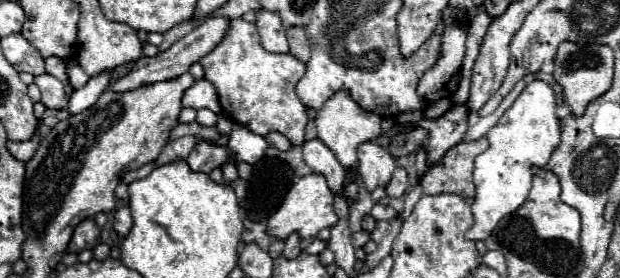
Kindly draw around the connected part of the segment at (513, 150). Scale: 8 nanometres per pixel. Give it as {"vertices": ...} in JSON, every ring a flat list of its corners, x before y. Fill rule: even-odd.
{"vertices":[[535,79,523,89,523,93,503,113,503,117,489,129,489,149,475,157,473,179,477,195,471,205,475,223,465,233,465,237,469,237,471,241,485,241,505,215,517,211,523,205,531,189,531,167,545,167,551,153,559,147,561,129,555,109,557,103,551,85]]}

